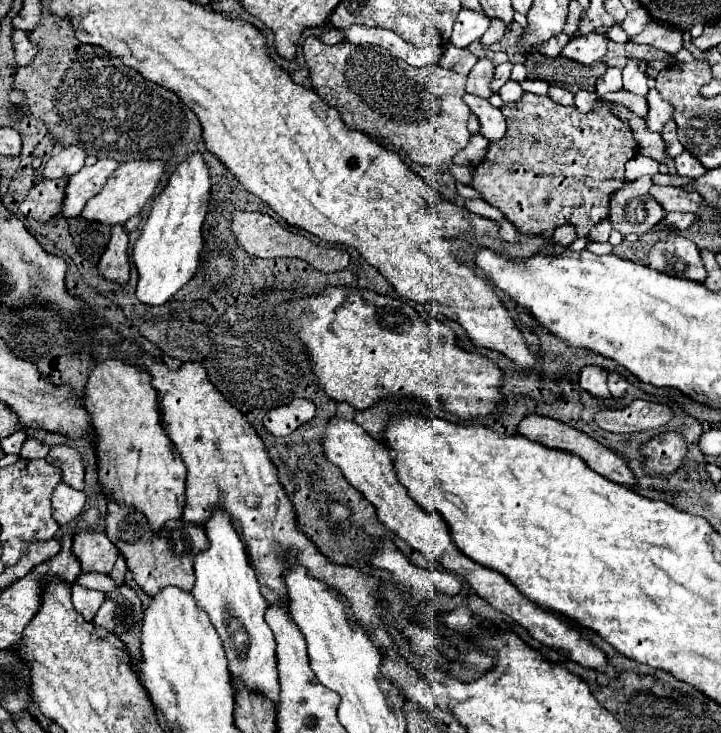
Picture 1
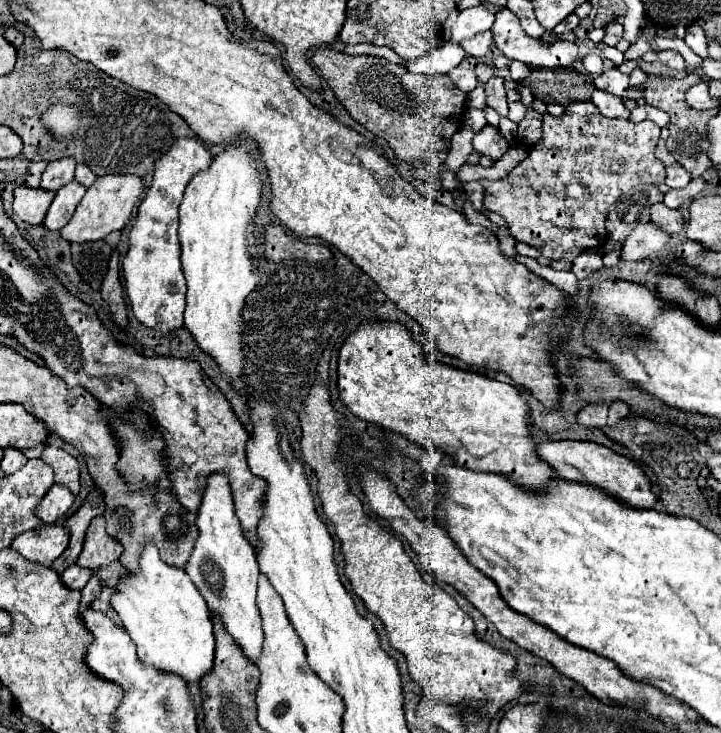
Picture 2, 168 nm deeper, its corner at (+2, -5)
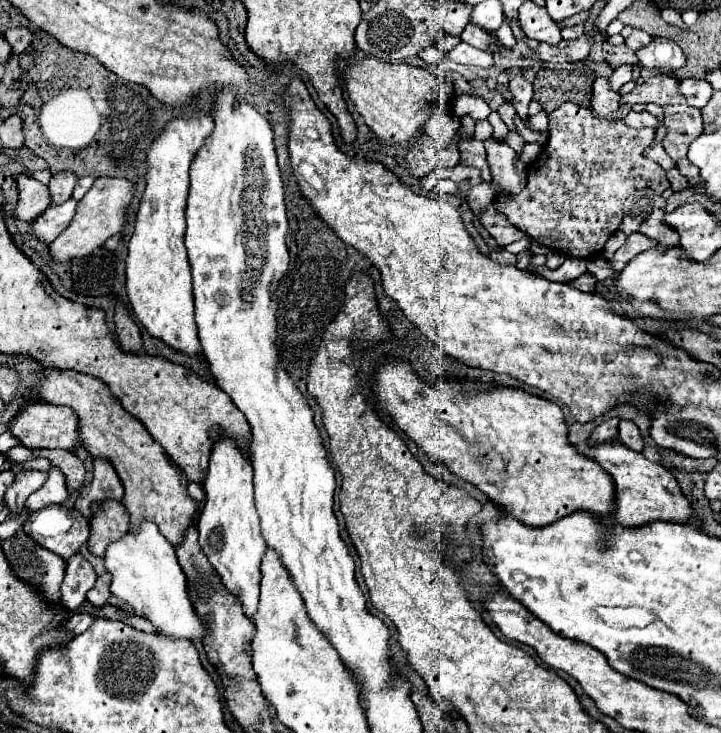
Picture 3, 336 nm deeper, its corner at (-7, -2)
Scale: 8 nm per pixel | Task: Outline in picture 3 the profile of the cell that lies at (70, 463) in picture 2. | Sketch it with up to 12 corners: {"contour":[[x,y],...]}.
{"contour":[[33,450],[65,474],[69,492],[83,486],[87,472],[71,450]]}

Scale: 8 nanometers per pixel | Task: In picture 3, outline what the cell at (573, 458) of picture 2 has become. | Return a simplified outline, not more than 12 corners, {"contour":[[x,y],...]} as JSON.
{"contour":[[621,442],[587,450],[615,484],[623,526],[689,522],[661,464]]}

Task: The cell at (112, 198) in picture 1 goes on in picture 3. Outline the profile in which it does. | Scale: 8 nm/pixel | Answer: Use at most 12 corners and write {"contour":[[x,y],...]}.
{"contour":[[101,176],[69,228],[55,262],[91,254],[127,224],[135,184]]}

